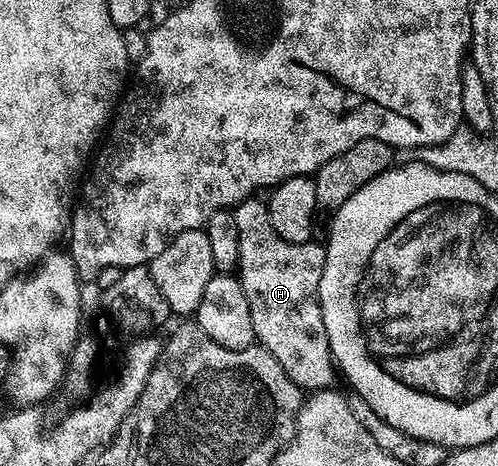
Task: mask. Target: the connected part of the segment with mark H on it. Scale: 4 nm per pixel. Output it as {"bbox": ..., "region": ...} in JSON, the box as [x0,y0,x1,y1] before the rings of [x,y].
{"bbox":[233,197,336,393],"region":[[[258,197],[243,199],[233,208],[233,213],[236,233],[240,233],[240,257],[236,274],[242,282],[244,297],[248,297],[257,346],[268,349],[268,353],[272,353],[272,357],[280,361],[280,369],[284,369],[284,373],[288,373],[288,377],[292,377],[292,381],[301,387],[303,392],[313,393],[333,388],[336,364],[334,356],[330,353],[330,342],[324,329],[324,317],[318,304],[320,277],[326,260],[325,250],[306,251],[310,249],[300,249],[299,244],[284,241],[284,237],[280,237],[276,229],[272,229],[269,206],[263,200],[261,203]]]}

